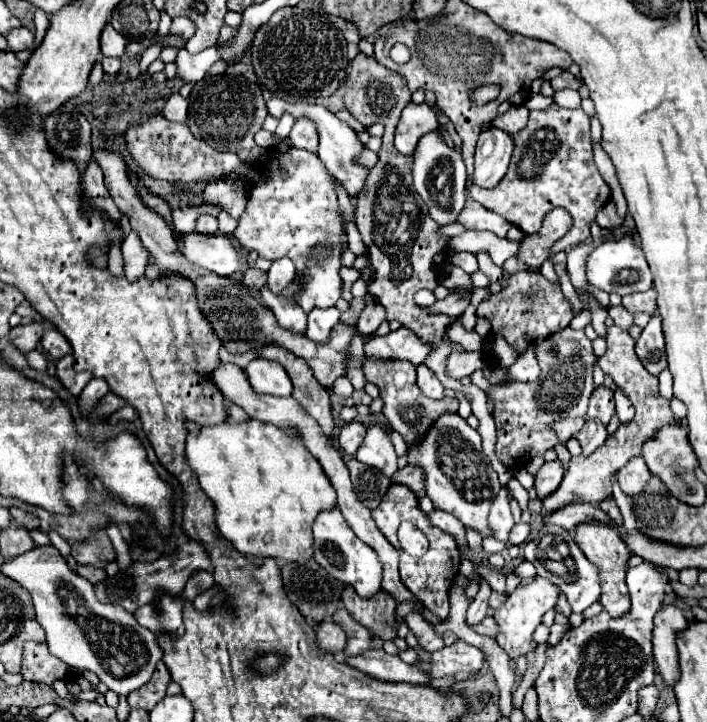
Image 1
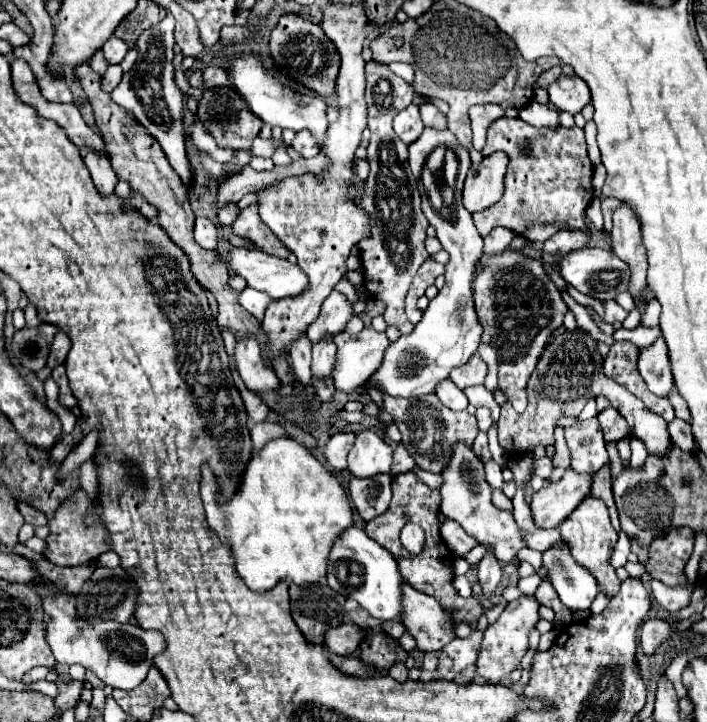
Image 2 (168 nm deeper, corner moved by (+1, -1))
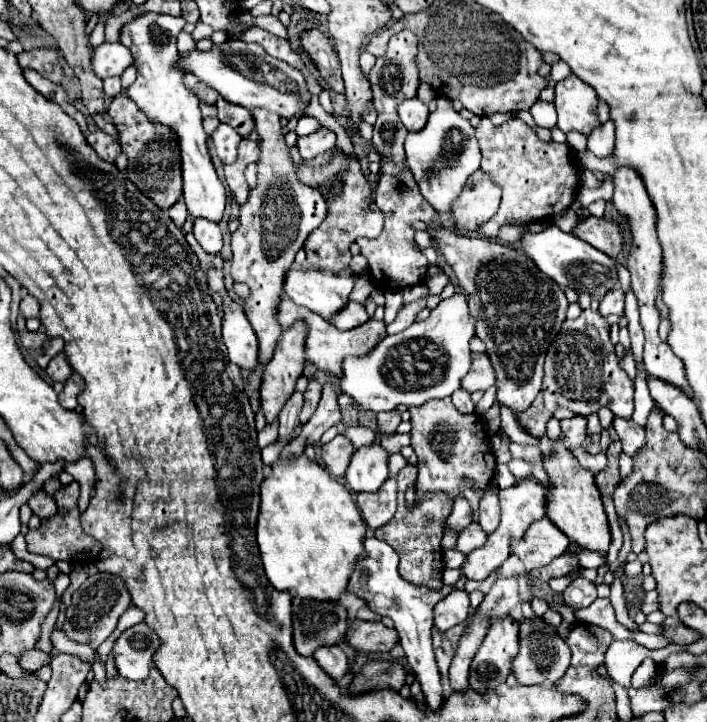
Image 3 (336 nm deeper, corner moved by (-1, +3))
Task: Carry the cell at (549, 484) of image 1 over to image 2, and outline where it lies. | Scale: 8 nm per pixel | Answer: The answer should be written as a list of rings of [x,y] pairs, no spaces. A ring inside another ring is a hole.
[[[556,427],[556,443],[554,443],[554,447],[556,447],[556,455],[552,457],[554,471],[548,477],[550,483],[558,481],[564,475],[564,471],[570,467],[570,455],[568,455],[568,447],[566,447],[566,441],[564,441],[564,429],[562,427]]]

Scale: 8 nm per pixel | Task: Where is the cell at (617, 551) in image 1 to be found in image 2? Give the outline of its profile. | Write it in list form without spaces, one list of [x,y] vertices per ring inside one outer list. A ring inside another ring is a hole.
[[[588,497],[588,501],[582,501],[582,505],[578,505],[572,513],[572,517],[568,517],[562,525],[560,525],[560,533],[562,539],[570,543],[572,547],[572,555],[580,565],[586,565],[590,569],[590,573],[596,577],[600,591],[604,591],[608,597],[614,597],[620,591],[620,579],[614,571],[614,567],[610,565],[610,555],[612,549],[616,545],[616,531],[610,523],[610,515],[608,515],[608,507],[604,501]],[[590,535],[590,537],[586,537]]]

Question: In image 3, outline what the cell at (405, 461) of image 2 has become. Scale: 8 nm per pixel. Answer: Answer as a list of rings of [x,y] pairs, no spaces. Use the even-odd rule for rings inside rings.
[[[394,433],[394,435],[380,435],[380,445],[382,445],[386,451],[390,451],[390,453],[400,451],[402,447],[409,446],[410,442],[410,434]]]

